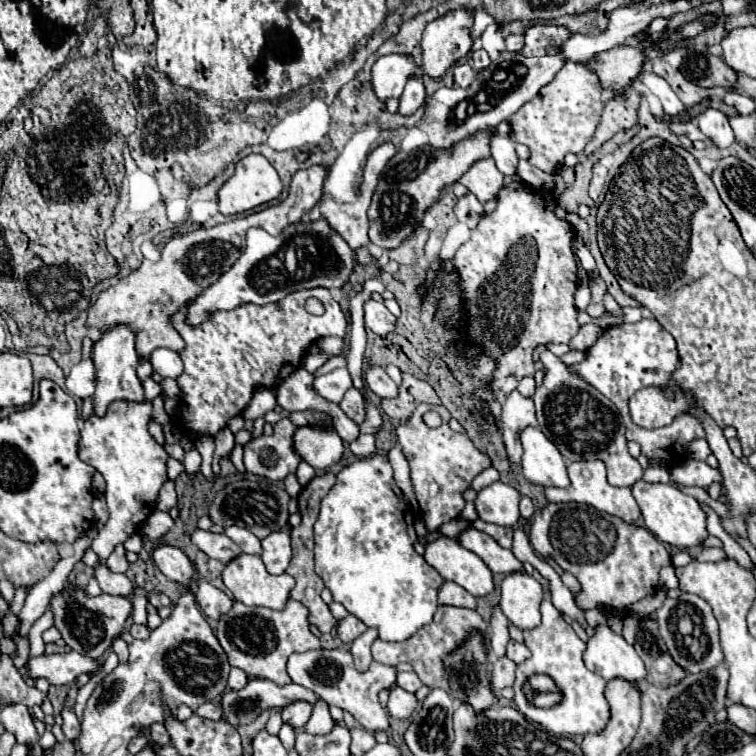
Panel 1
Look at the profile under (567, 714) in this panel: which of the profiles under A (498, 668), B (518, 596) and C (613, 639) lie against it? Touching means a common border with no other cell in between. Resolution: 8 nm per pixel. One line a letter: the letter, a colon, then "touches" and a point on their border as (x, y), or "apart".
A: touches (514, 674)
B: touches (540, 615)
C: touches (588, 668)

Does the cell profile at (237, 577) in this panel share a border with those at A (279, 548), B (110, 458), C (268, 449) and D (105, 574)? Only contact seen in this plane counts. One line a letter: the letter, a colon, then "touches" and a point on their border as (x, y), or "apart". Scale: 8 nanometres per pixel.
A: touches (267, 569)
B: apart
C: apart
D: apart

